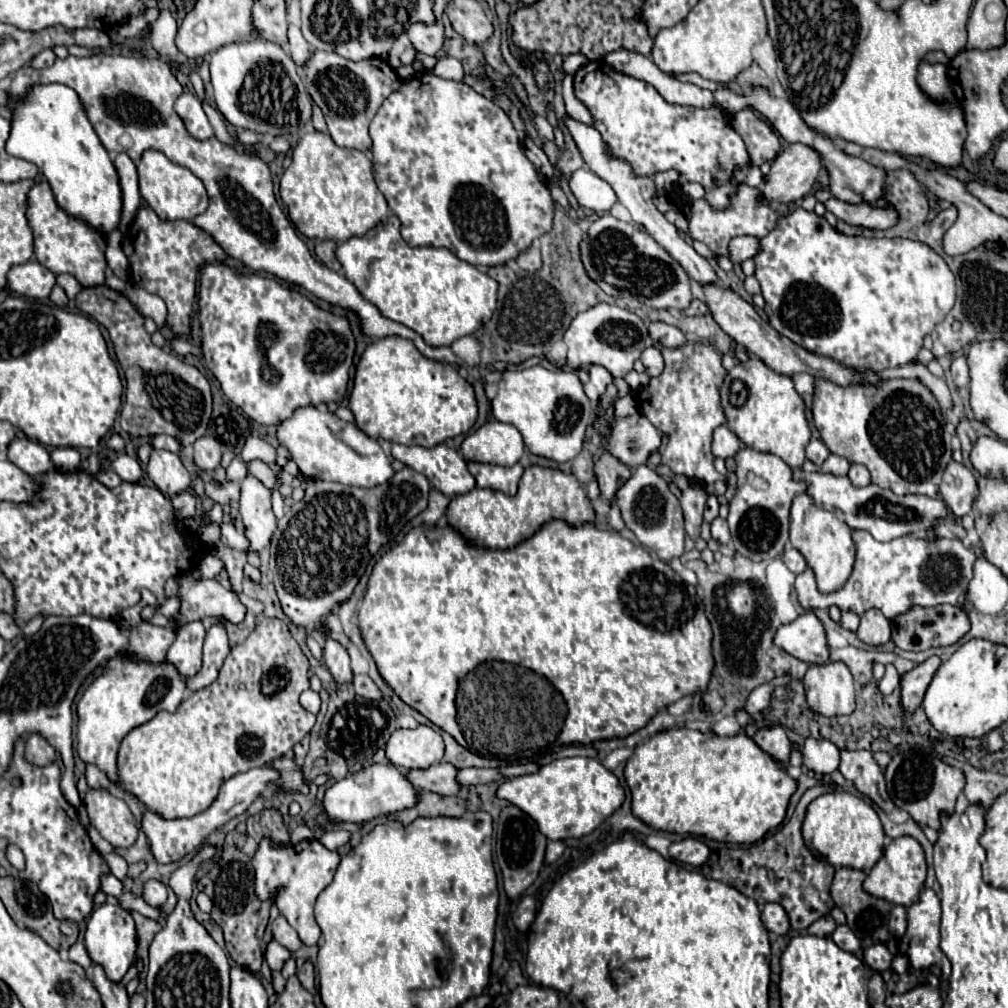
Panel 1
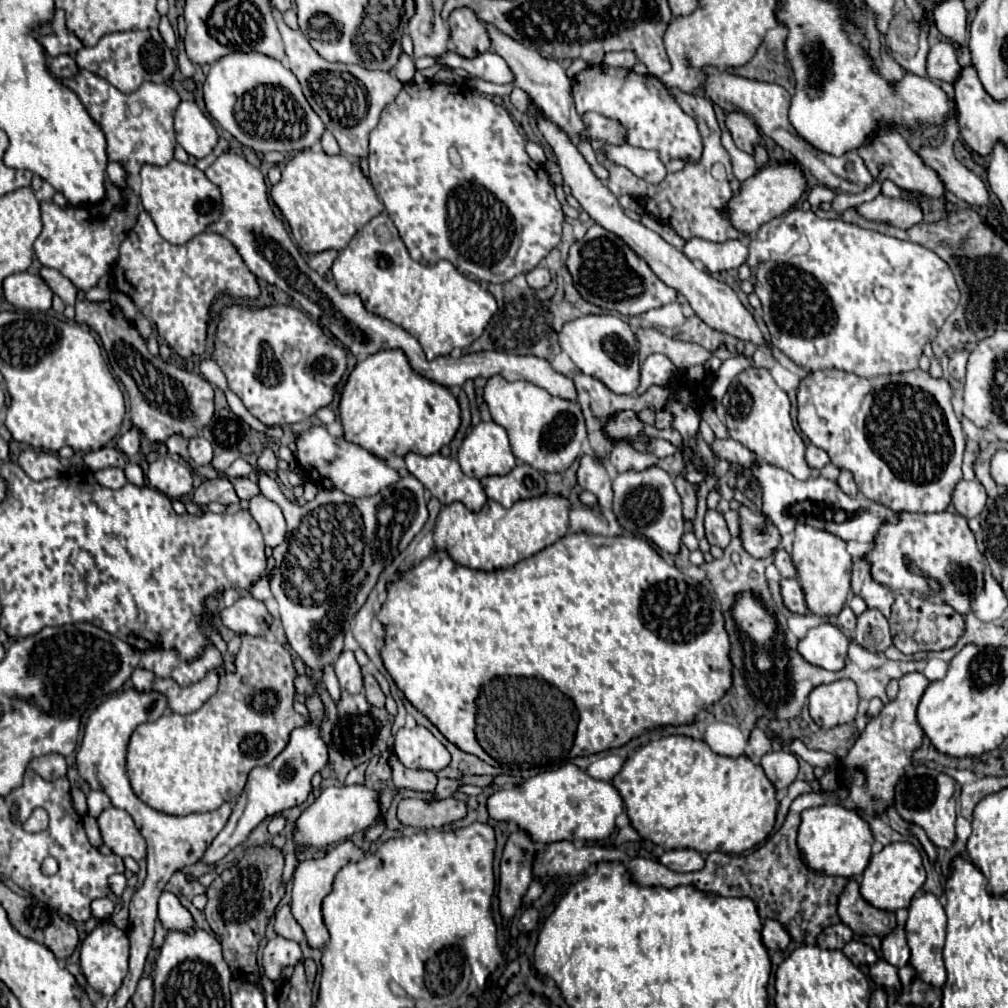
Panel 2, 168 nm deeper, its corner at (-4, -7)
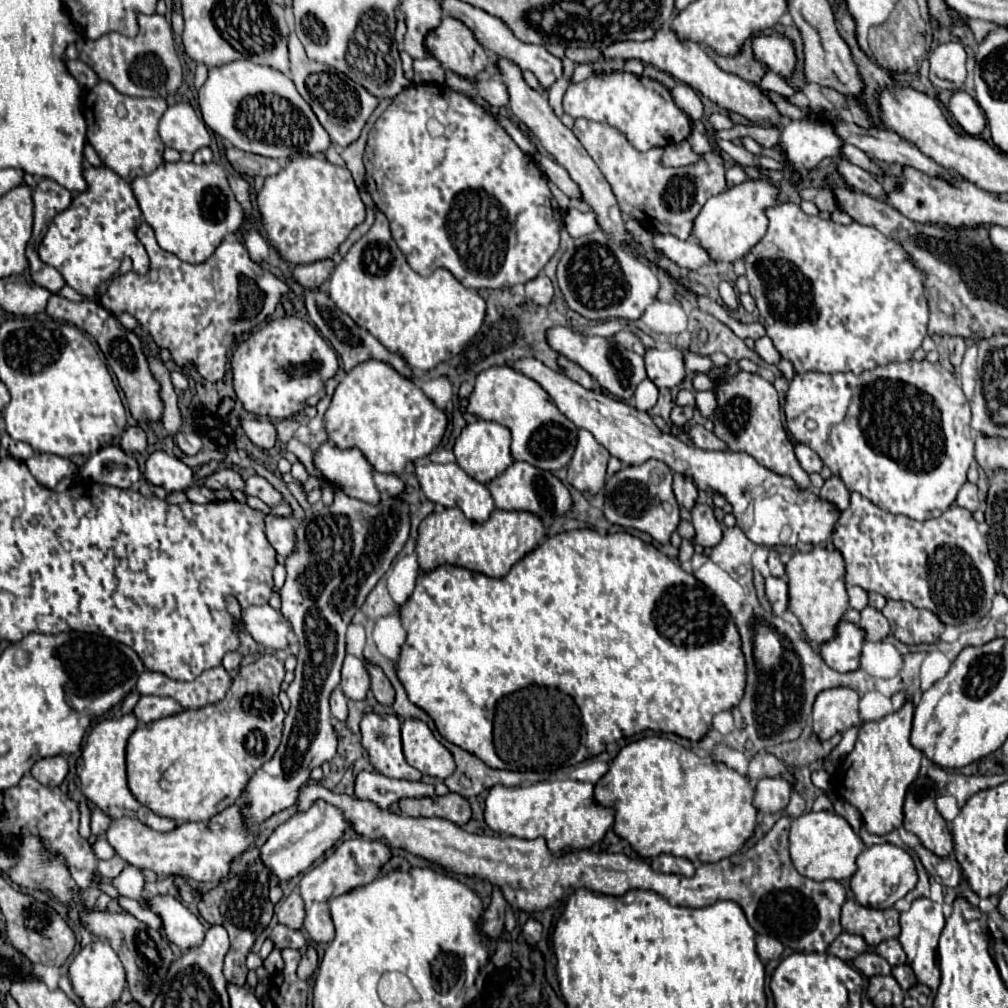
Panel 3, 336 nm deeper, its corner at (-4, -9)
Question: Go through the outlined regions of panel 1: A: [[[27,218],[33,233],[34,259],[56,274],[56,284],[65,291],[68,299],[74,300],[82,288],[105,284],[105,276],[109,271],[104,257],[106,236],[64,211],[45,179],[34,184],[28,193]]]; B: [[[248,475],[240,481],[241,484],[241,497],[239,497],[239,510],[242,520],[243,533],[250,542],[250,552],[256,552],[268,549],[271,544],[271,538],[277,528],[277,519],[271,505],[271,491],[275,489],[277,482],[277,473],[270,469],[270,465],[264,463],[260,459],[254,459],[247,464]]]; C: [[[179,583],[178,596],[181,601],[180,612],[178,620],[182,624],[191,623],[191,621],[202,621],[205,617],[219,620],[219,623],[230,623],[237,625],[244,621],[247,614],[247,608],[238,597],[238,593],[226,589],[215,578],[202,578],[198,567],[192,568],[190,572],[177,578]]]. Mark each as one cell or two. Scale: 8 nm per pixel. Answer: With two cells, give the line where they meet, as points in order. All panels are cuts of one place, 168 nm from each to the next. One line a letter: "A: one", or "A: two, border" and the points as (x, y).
A: two, border (56, 275), (61, 272), (68, 272), (83, 287)
B: two, border (248, 474), (253, 474), (271, 490)
C: one

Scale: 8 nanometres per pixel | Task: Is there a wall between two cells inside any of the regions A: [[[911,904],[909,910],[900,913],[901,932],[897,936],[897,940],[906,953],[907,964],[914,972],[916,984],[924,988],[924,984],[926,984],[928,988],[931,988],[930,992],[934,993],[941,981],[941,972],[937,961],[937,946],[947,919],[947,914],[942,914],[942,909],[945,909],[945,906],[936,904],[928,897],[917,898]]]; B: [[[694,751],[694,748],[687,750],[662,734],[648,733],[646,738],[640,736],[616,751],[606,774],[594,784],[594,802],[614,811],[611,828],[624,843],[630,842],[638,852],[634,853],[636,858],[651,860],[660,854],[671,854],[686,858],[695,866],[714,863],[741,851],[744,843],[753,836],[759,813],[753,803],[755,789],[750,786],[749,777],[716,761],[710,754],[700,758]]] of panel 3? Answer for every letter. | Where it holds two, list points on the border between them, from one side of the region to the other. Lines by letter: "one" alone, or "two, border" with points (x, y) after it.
A: one
B: one

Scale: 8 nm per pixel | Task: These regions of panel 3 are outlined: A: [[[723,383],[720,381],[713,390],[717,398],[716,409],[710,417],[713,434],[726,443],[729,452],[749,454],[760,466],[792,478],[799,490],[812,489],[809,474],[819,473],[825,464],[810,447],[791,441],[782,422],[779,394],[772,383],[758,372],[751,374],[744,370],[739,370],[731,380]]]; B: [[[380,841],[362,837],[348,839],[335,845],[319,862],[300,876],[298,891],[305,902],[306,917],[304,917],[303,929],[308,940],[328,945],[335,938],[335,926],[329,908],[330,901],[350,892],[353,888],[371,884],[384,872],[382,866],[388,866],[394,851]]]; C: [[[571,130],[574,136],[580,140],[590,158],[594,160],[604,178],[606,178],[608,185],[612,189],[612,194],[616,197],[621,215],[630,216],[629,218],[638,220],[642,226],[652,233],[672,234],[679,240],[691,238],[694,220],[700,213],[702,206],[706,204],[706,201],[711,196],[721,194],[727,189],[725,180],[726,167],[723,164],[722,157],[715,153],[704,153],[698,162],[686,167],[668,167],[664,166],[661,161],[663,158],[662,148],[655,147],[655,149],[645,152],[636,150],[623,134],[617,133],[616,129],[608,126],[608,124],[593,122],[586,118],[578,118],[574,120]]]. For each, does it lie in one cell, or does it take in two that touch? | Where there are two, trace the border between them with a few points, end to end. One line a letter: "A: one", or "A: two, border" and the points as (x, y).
A: two, border (795, 444), (793, 446), (795, 458), (808, 474)
B: one
C: one

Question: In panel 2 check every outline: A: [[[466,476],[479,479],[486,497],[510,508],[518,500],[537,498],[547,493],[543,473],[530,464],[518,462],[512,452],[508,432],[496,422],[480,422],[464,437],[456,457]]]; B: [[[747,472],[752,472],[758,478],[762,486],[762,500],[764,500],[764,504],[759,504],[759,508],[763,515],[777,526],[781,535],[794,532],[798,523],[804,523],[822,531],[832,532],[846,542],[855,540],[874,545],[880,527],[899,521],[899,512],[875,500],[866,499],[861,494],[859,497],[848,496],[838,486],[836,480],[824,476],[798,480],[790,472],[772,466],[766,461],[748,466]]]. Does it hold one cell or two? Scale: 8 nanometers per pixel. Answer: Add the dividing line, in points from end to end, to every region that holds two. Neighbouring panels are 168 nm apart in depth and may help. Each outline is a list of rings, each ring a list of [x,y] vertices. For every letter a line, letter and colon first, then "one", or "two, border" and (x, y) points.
A: two, border (518, 462), (508, 472), (485, 475), (479, 479)
B: one

